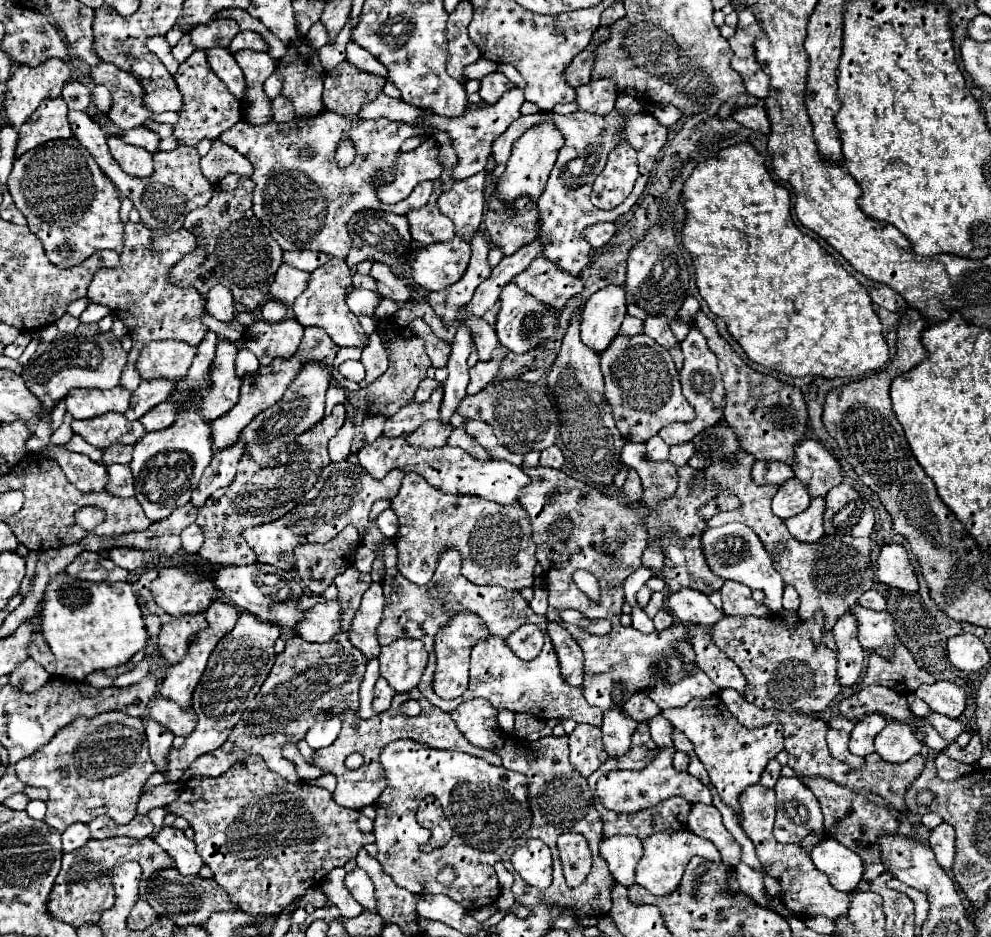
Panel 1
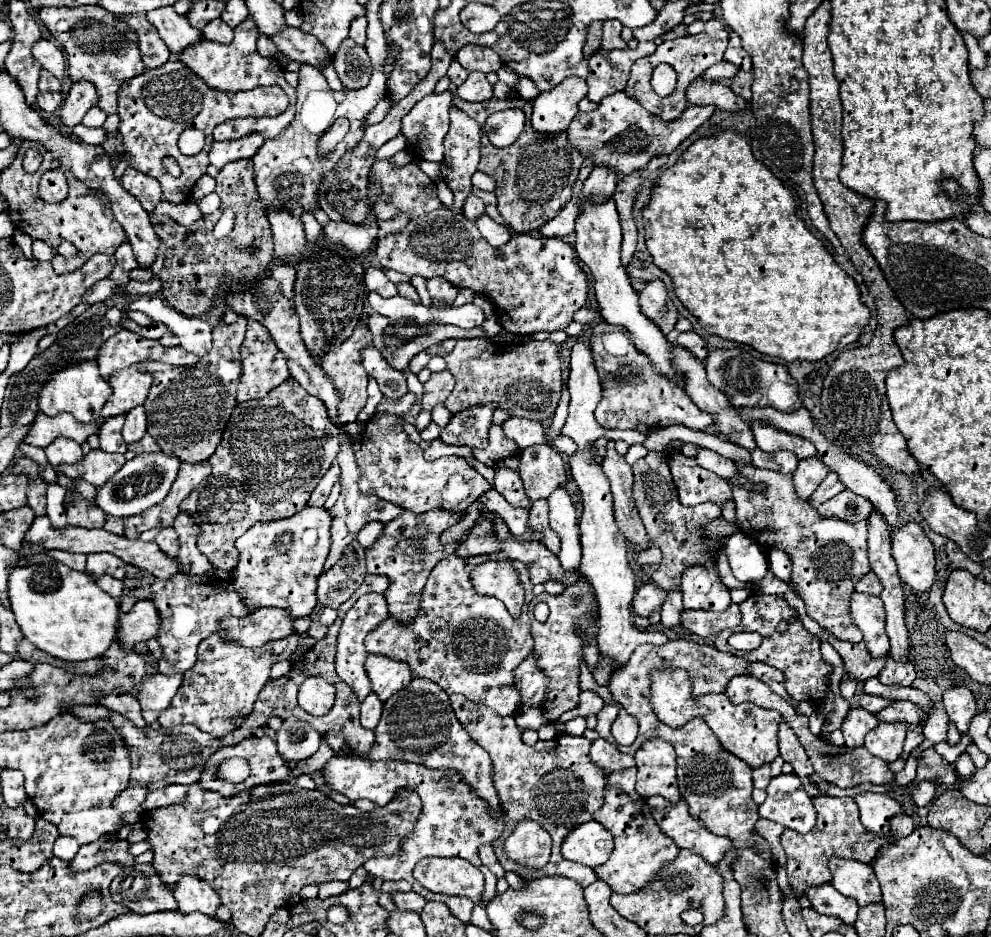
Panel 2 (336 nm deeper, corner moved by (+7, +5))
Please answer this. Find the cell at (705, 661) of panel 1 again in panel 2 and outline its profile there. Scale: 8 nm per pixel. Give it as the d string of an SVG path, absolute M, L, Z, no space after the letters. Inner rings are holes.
M688 567L682 575L682 595L684 609L700 611L724 611L728 609L730 591L718 579L714 569L706 567Z

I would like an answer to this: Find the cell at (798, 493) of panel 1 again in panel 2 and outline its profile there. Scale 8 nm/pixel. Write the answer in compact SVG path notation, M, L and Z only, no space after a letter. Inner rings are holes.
M810 457L810 459L802 459L798 463L798 469L794 473L794 489L796 495L800 499L810 499L810 495L818 489L818 485L822 483L822 479L828 475L828 467L818 461L818 457Z

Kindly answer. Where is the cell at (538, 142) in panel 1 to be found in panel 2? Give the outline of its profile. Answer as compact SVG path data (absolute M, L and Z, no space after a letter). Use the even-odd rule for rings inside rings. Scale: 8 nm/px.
M568 77L562 81L562 85L556 85L552 91L540 93L534 99L534 111L532 111L532 127L538 133L556 135L568 129L570 121L578 113L578 101L584 99L588 93L586 81Z

